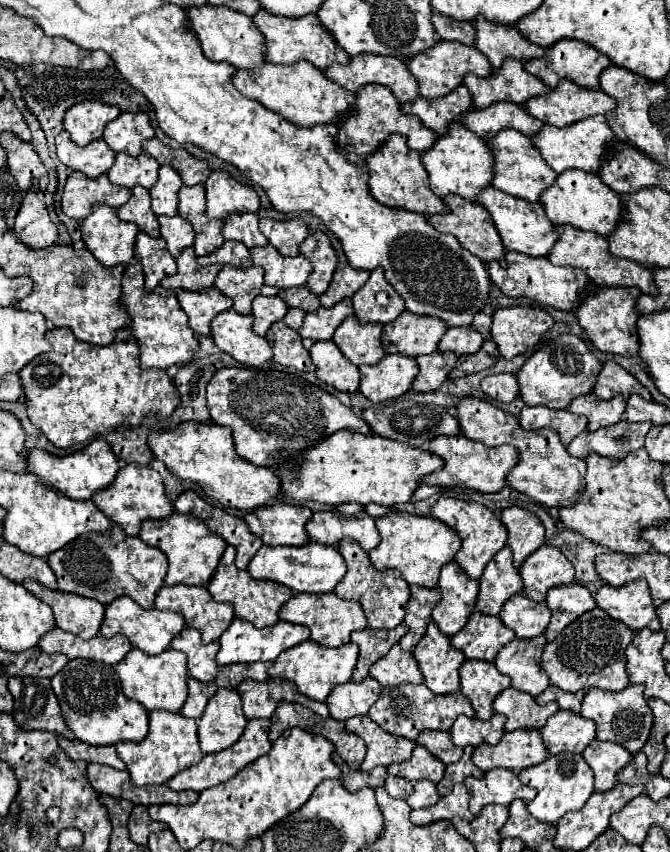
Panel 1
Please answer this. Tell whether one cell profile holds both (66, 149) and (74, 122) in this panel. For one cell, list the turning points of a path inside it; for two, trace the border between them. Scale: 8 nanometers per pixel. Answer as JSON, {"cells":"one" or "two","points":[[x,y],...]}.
{"cells":"two","points":[[65,130],[68,131],[71,139],[80,146],[88,145],[91,141],[102,138]]}

